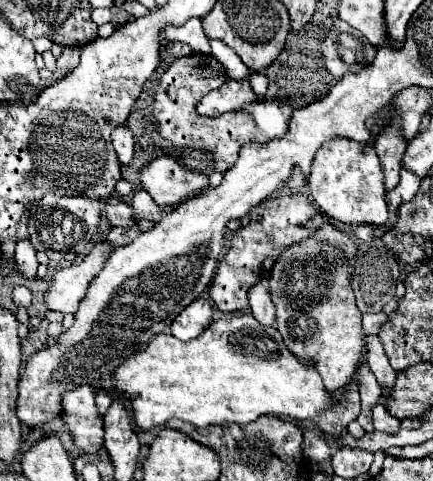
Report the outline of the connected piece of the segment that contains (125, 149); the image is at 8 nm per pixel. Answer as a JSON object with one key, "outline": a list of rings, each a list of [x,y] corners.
{"outline":[[[120,125],[112,131],[112,143],[114,143],[114,149],[118,153],[118,159],[122,165],[130,165],[132,159],[134,159],[134,135],[130,133],[130,129],[126,125]]]}

